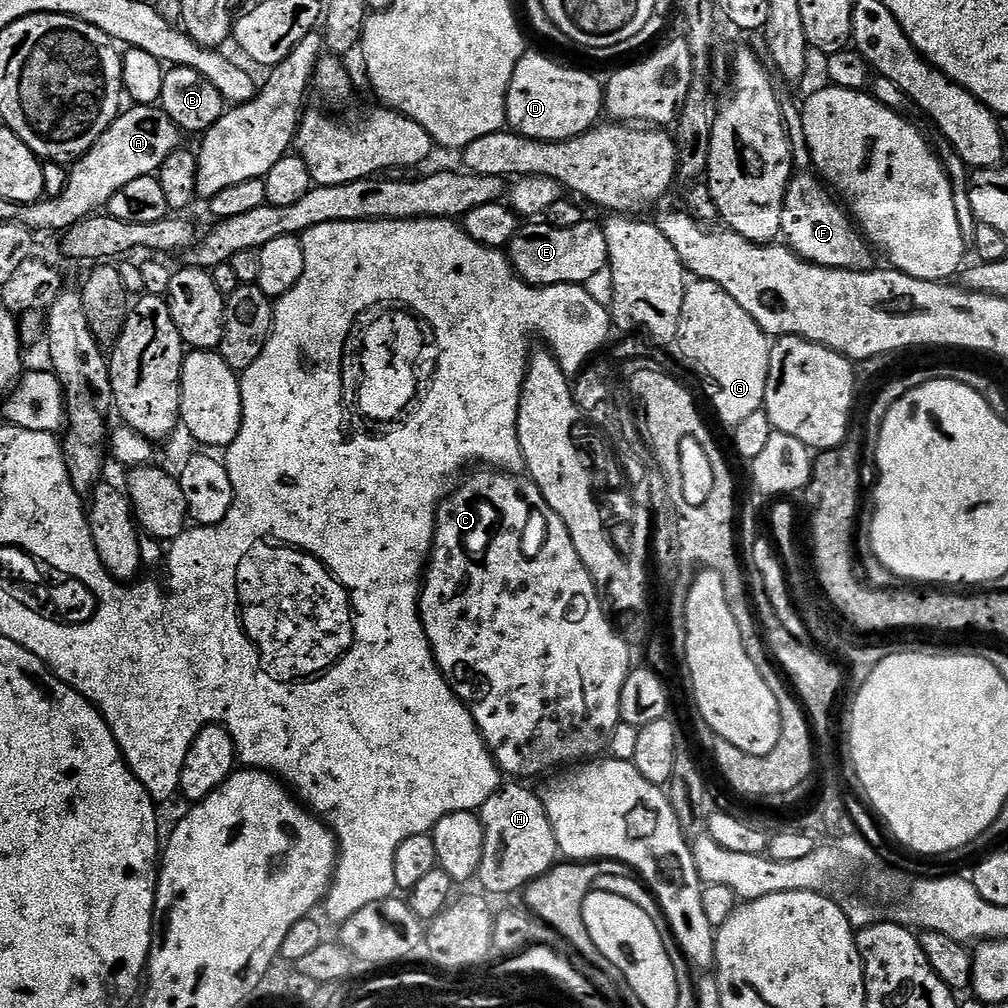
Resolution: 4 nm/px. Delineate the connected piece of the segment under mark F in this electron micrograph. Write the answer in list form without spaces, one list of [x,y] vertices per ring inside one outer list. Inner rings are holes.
[[[812,174],[793,175],[788,184],[780,227],[783,243],[793,252],[797,252],[806,262],[817,264],[822,268],[847,272],[869,271],[873,267],[873,249],[867,239],[854,227],[849,213],[837,203],[833,193],[815,175],[812,175],[813,177],[808,175]]]

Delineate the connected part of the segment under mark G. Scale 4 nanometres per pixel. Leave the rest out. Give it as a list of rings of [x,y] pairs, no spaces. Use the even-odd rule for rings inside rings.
[[[693,279],[685,287],[676,344],[681,354],[708,379],[708,392],[722,423],[734,426],[763,409],[772,353],[770,337],[722,286]]]

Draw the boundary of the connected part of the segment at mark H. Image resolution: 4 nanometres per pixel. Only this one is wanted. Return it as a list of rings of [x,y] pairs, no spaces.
[[[512,782],[509,786],[502,786],[480,809],[478,815],[484,824],[484,858],[480,863],[478,884],[488,892],[516,892],[527,889],[529,884],[536,881],[539,876],[545,876],[552,868],[556,867],[560,856],[560,846],[552,829],[550,818],[544,809],[543,799],[536,796],[528,788],[523,788],[523,783]]]

